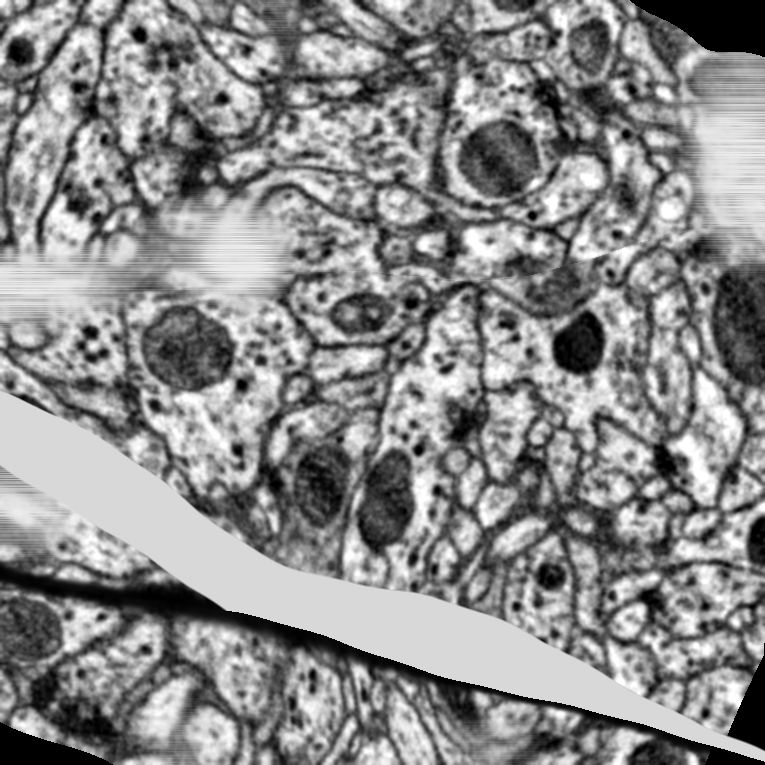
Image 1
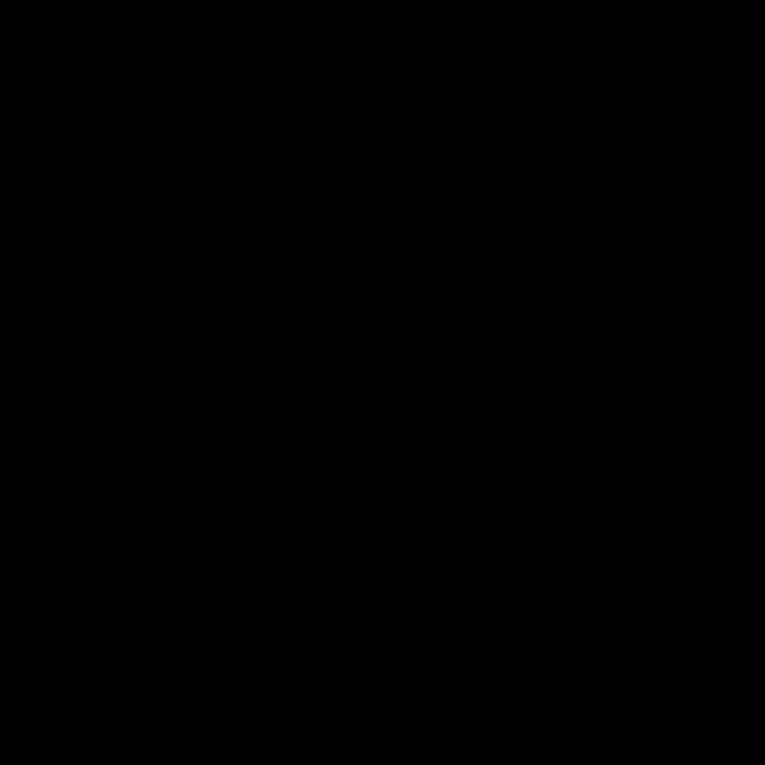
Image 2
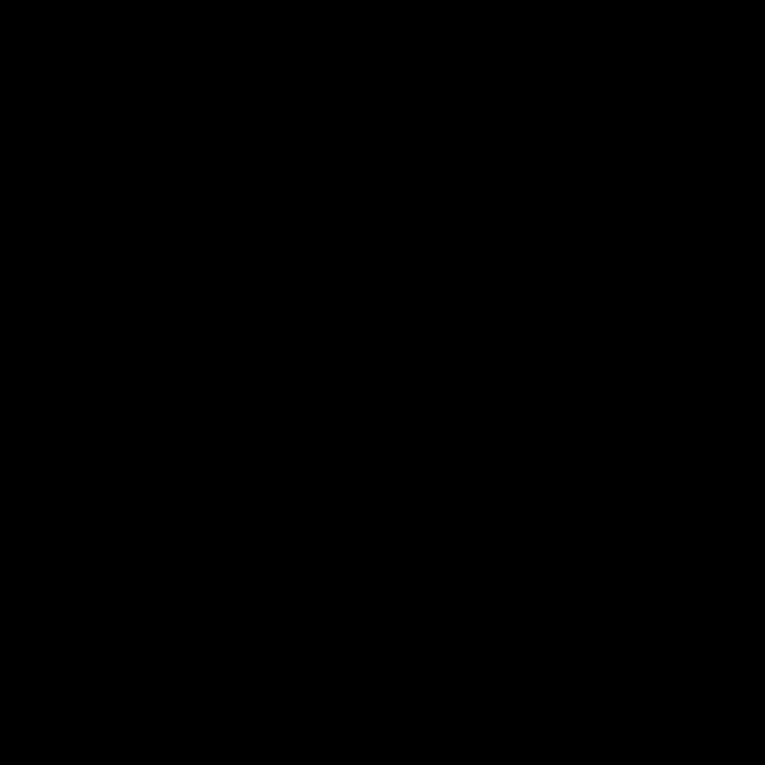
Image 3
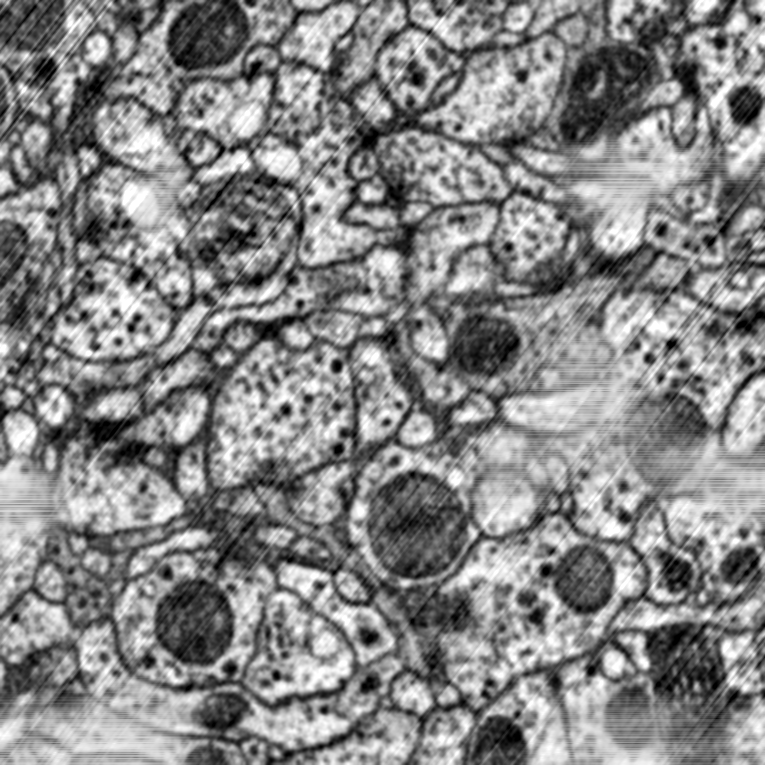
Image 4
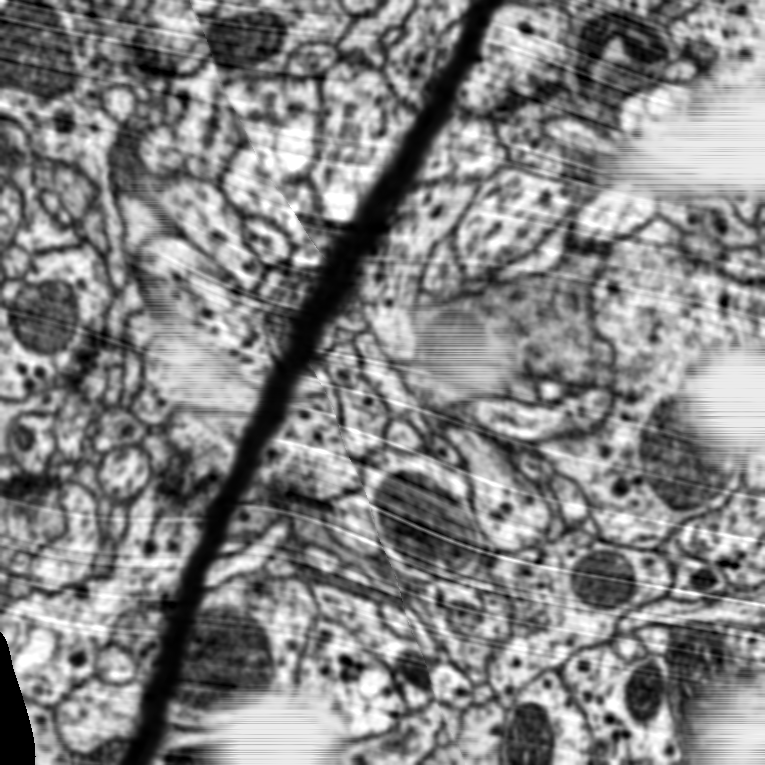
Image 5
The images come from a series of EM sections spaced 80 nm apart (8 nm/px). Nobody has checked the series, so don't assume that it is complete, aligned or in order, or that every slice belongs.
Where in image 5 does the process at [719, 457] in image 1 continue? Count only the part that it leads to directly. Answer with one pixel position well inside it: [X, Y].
[363, 37]

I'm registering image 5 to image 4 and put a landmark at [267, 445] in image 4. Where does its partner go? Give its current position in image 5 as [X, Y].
[283, 466]

